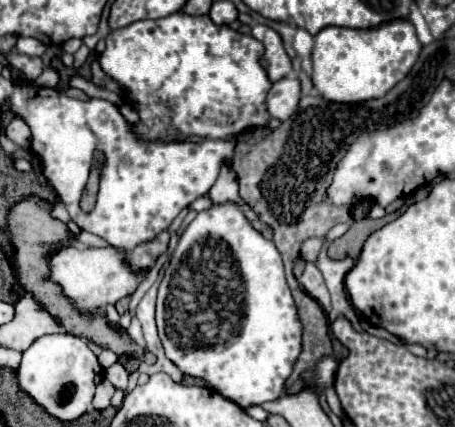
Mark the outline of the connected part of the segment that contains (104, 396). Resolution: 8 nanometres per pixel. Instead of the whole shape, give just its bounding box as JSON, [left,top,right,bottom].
[93,379,115,411]

